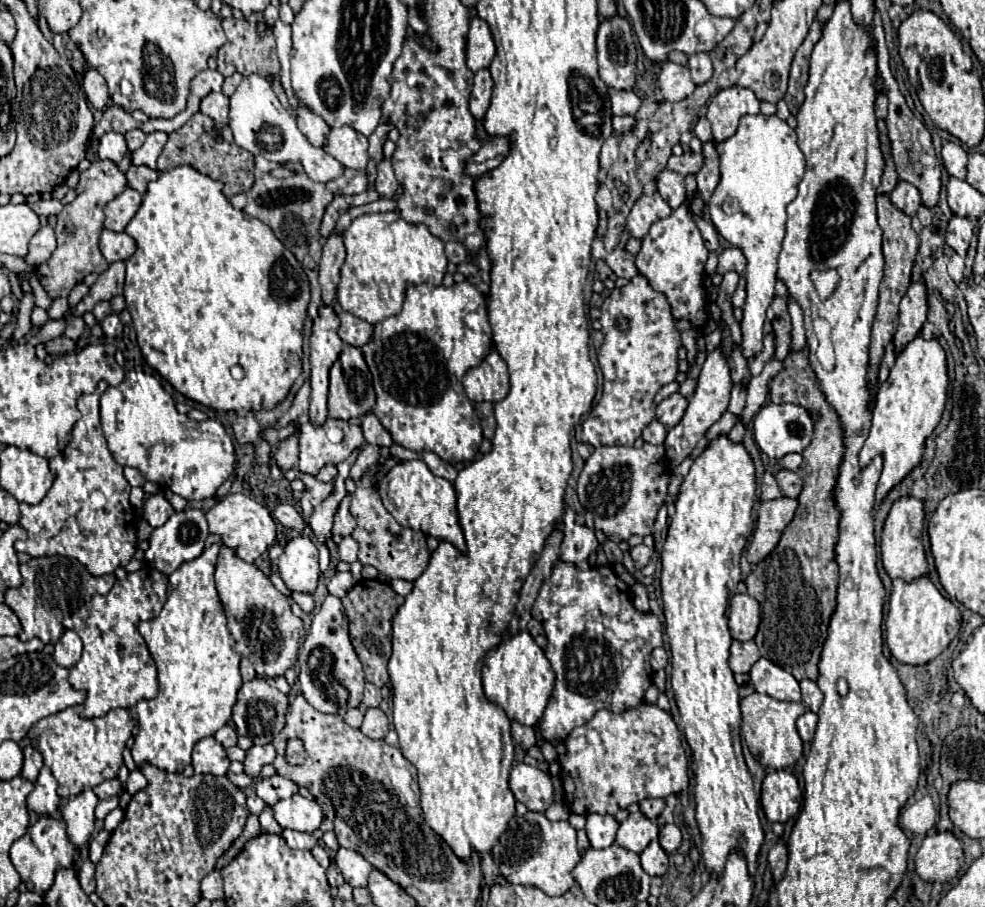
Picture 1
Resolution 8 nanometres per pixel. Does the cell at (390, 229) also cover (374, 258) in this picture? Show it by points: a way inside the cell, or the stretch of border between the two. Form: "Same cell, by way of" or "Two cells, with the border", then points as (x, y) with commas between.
Same cell, by way of (379, 243)

